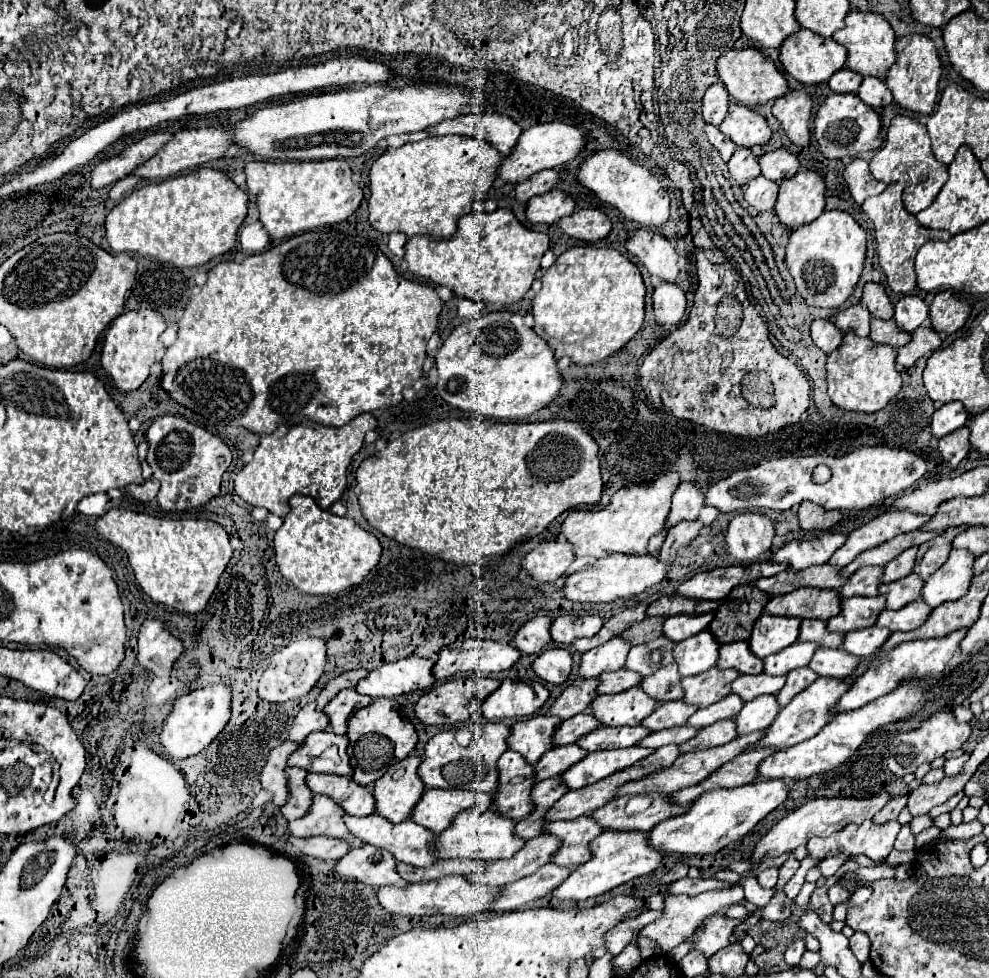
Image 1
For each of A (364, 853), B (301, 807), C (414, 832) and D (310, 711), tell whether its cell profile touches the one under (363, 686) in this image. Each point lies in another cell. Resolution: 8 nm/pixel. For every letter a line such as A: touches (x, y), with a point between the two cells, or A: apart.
A: apart
B: apart
C: apart
D: apart

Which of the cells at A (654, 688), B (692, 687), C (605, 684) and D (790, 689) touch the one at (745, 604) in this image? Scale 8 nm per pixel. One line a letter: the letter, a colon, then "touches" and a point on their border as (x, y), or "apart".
A: apart
B: apart
C: apart
D: apart

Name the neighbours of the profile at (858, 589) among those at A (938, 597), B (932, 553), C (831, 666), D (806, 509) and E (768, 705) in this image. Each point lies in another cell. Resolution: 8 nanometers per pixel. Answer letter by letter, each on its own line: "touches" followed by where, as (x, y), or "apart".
A: apart
B: apart
C: apart
D: apart
E: apart

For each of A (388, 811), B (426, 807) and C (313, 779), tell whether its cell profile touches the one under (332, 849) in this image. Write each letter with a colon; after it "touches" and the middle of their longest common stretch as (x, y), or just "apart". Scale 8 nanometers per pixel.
A: apart
B: apart
C: apart

